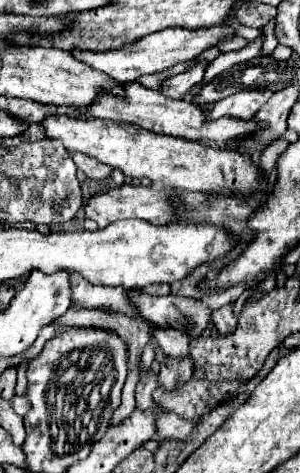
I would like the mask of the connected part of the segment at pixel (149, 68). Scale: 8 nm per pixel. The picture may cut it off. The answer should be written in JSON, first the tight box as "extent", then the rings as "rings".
{"extent":[72,24,234,82],"rings":[[[218,24],[218,26],[210,26],[210,28],[202,28],[202,30],[182,30],[182,28],[170,28],[170,30],[160,30],[154,34],[148,34],[146,38],[140,38],[132,44],[124,44],[116,50],[104,50],[104,52],[96,52],[96,50],[80,50],[74,48],[72,54],[74,58],[82,60],[84,64],[88,64],[90,68],[108,74],[114,82],[134,82],[136,78],[140,78],[142,74],[154,74],[154,72],[162,72],[178,62],[186,62],[194,56],[198,56],[202,50],[216,46],[220,40],[232,36],[234,30],[226,24]]]}

